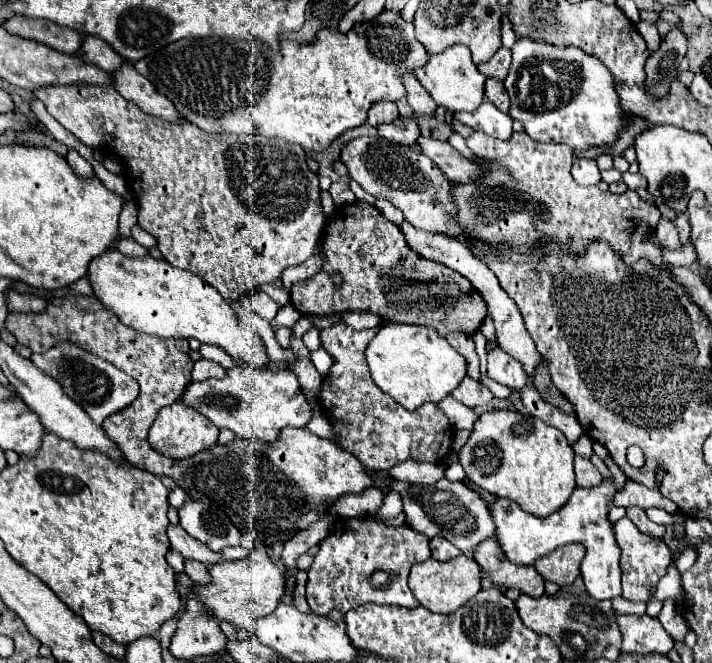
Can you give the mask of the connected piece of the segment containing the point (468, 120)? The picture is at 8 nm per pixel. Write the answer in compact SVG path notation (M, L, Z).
M484 101L476 111L457 112L454 119L470 125L476 131L484 131L496 139L510 139L512 137L512 117L508 113L498 111L490 101Z

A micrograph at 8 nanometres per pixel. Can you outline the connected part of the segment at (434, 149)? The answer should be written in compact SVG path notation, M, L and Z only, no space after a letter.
M420 137L418 145L420 145L420 151L428 155L444 171L444 175L454 183L476 181L484 175L478 163L462 157L454 147L450 147L448 141L440 141L434 137Z

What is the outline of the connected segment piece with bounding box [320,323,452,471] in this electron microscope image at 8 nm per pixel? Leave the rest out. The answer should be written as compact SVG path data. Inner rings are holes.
M336 323L320 331L322 349L326 349L334 365L322 379L320 403L328 415L338 447L354 453L368 469L388 471L402 461L440 461L452 445L452 427L444 411L436 403L424 403L416 411L404 409L400 403L390 399L372 381L364 349L380 327L370 331L354 331L346 323Z

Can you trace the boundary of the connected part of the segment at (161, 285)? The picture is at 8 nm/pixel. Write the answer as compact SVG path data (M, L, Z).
M112 247L90 263L88 279L102 305L136 331L156 337L194 337L200 343L224 349L234 361L246 361L252 369L266 369L268 365L262 337L256 331L246 331L226 299L190 271L176 269L150 255L132 259Z

